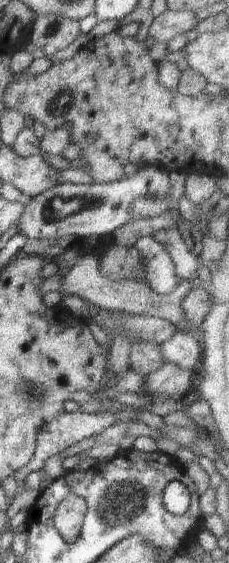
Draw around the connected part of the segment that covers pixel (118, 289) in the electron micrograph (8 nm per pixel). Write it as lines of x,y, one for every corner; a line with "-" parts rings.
86,254
84,258
76,263
69,271
64,272
61,287
58,292
64,296
79,296
82,300
87,301
99,309
106,311
123,311
134,315
148,315
158,317
170,321
174,326
178,326
180,330
186,328
186,320
184,320
184,312
182,312
182,299
187,292
193,287
194,282
190,280
179,281
176,288
166,296
156,294
147,282
142,280
108,280
100,274
98,256
90,256

